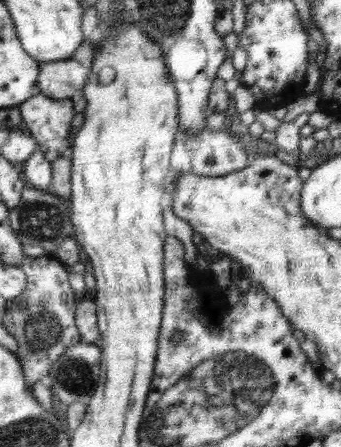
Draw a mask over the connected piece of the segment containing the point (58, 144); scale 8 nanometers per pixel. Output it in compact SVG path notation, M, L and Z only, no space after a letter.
M41 93L19 103L23 125L32 134L35 142L47 150L50 160L69 155L74 147L71 135L71 119L75 117L73 101L53 99Z

